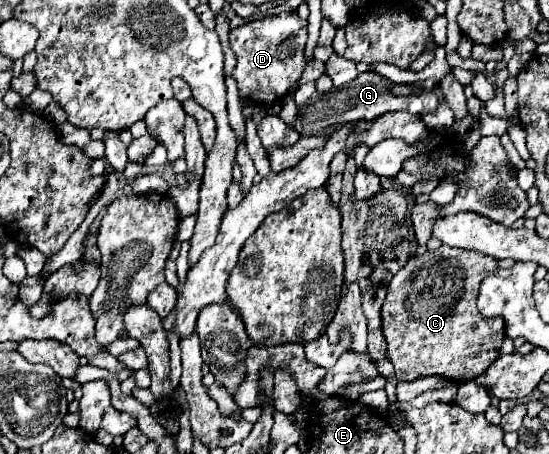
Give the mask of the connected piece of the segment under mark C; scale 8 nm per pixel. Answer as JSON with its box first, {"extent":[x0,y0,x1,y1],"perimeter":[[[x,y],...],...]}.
{"extent":[381,245,505,383],"perimeter":[[[447,245],[439,247],[433,253],[425,251],[417,257],[409,257],[407,265],[391,279],[381,311],[383,333],[387,341],[387,357],[395,367],[397,381],[413,381],[415,377],[441,375],[459,383],[485,373],[485,369],[495,361],[495,357],[499,357],[499,349],[505,337],[503,317],[481,317],[475,307],[475,301],[479,293],[479,281],[495,269],[497,261],[493,257]]]}

